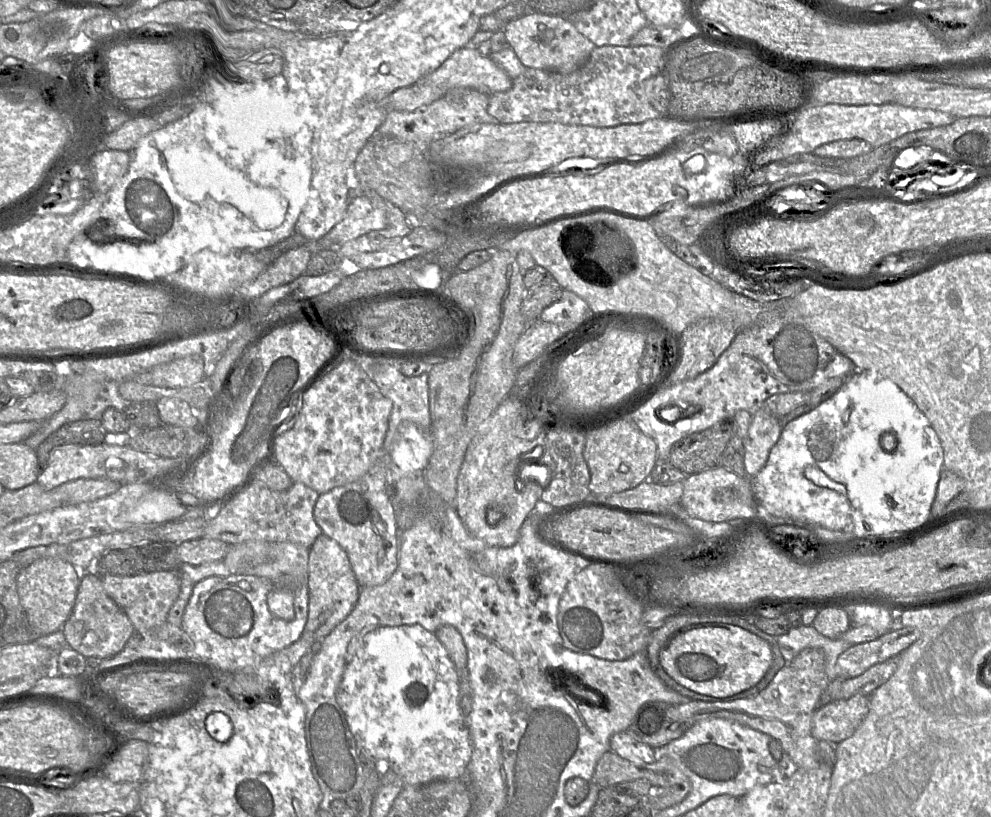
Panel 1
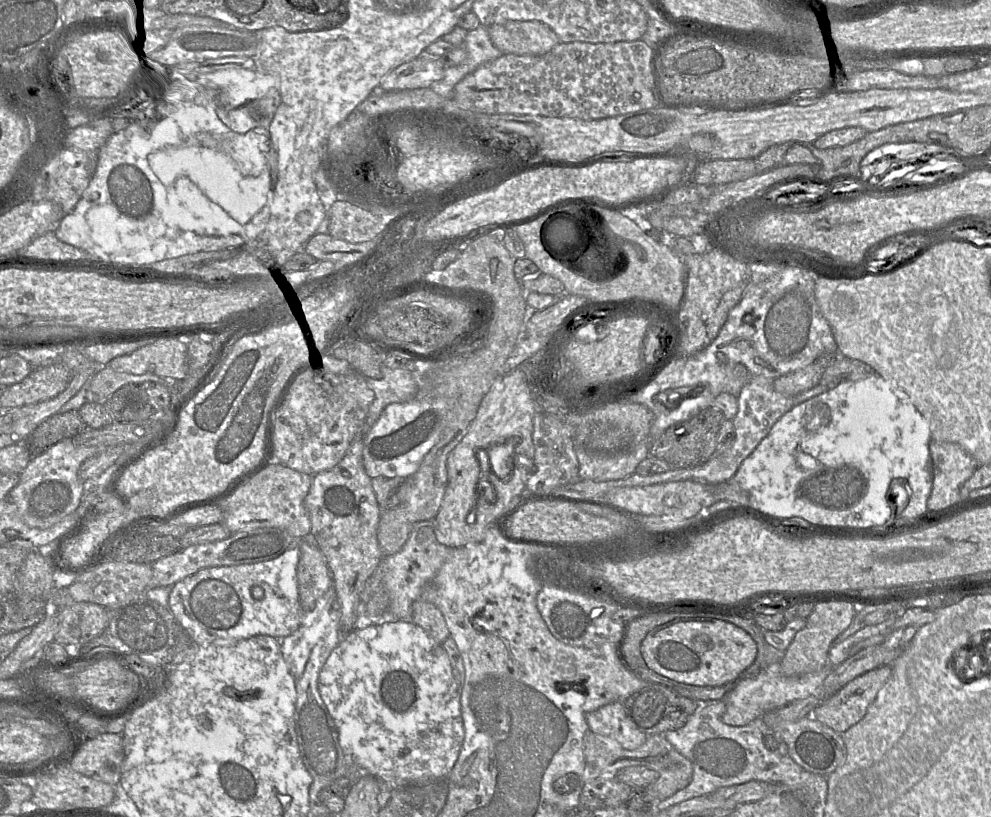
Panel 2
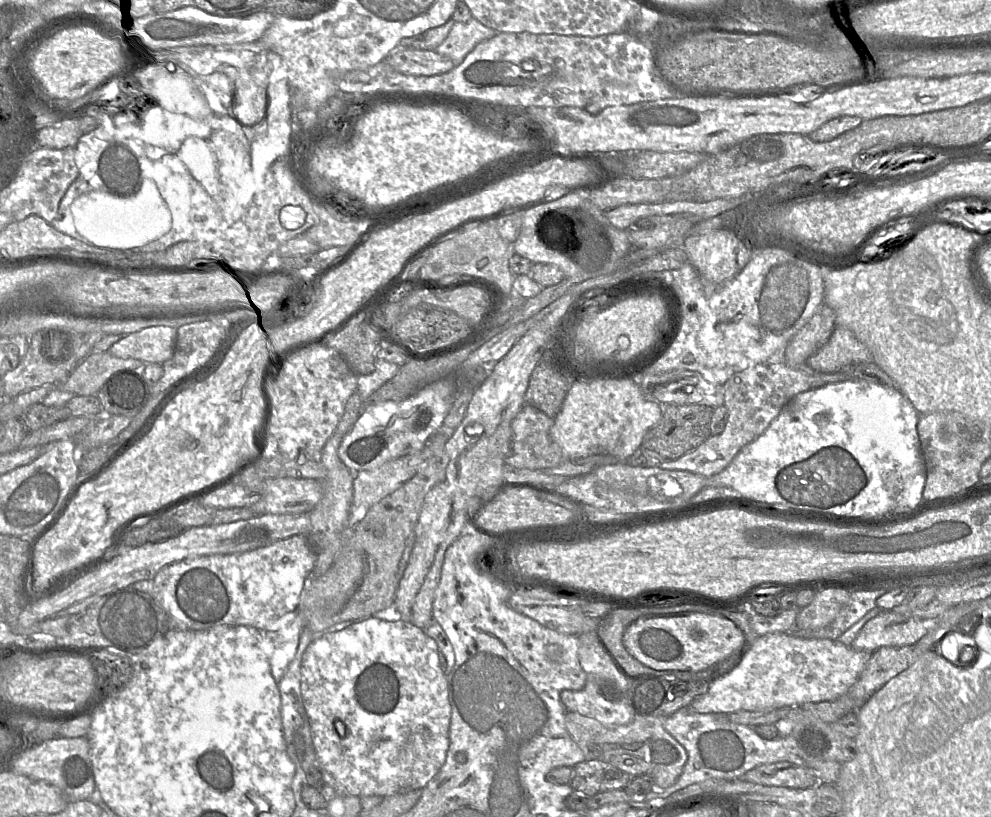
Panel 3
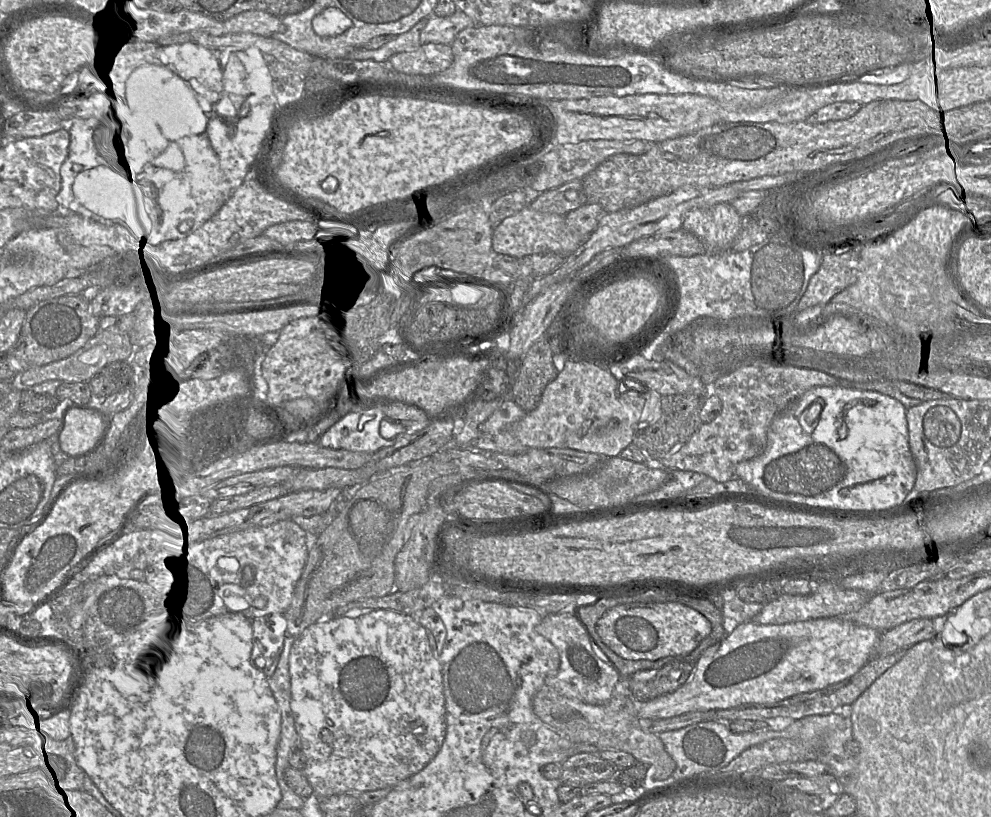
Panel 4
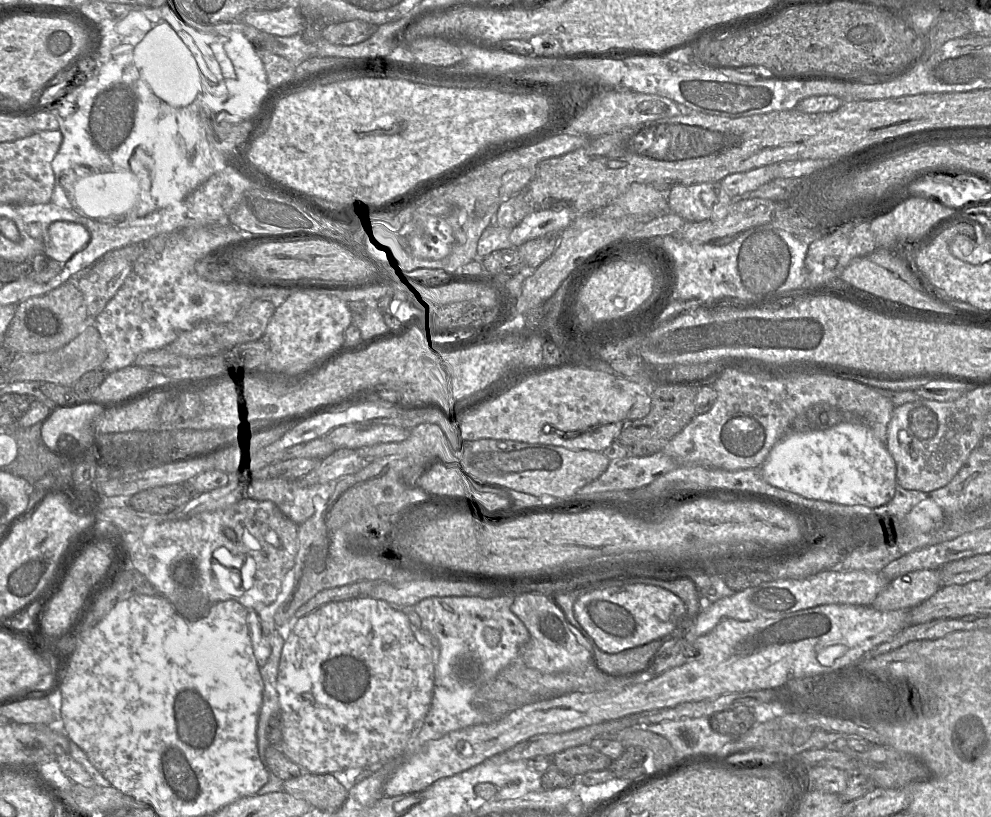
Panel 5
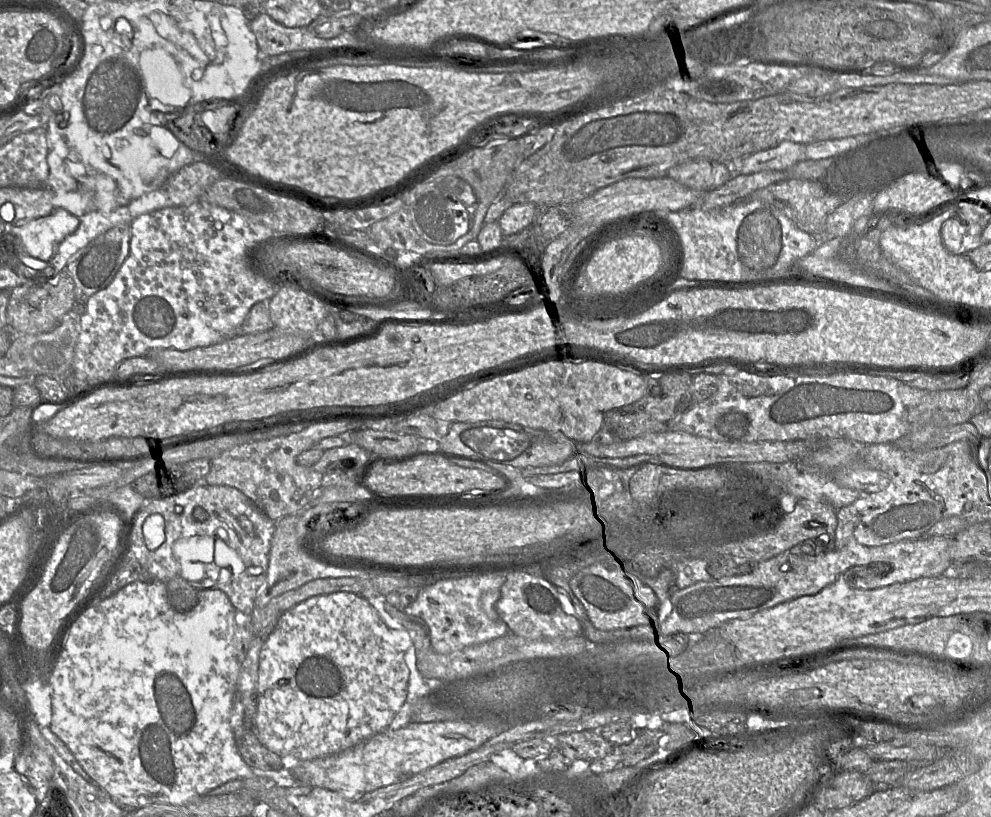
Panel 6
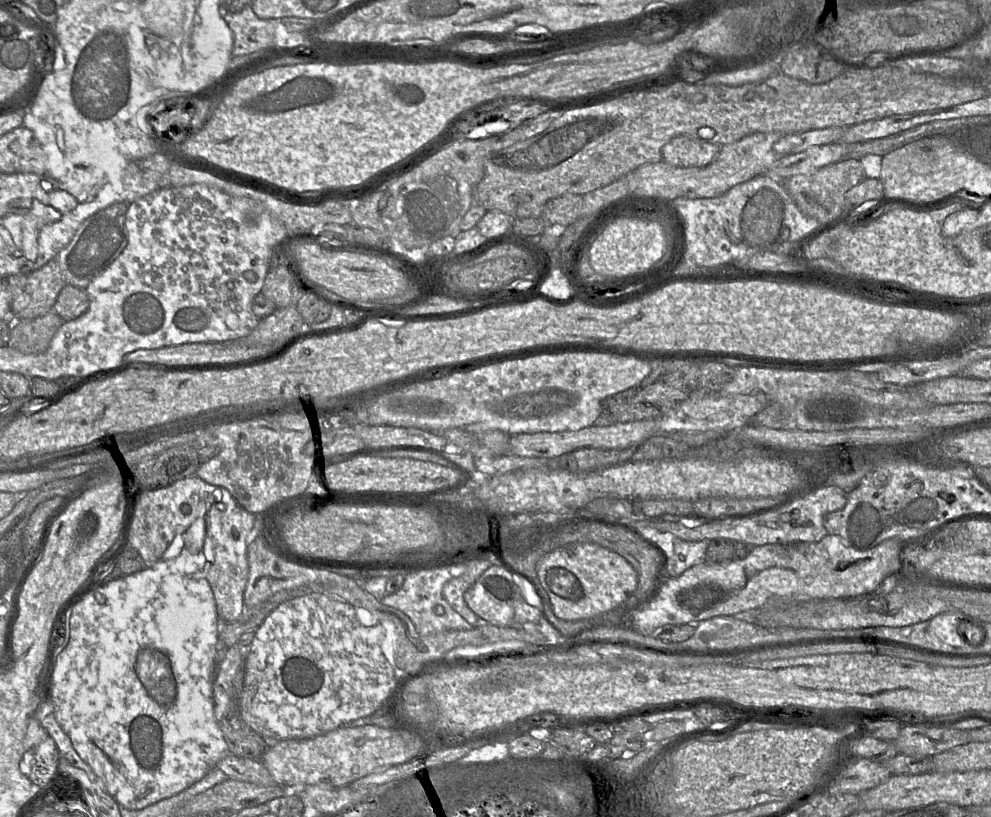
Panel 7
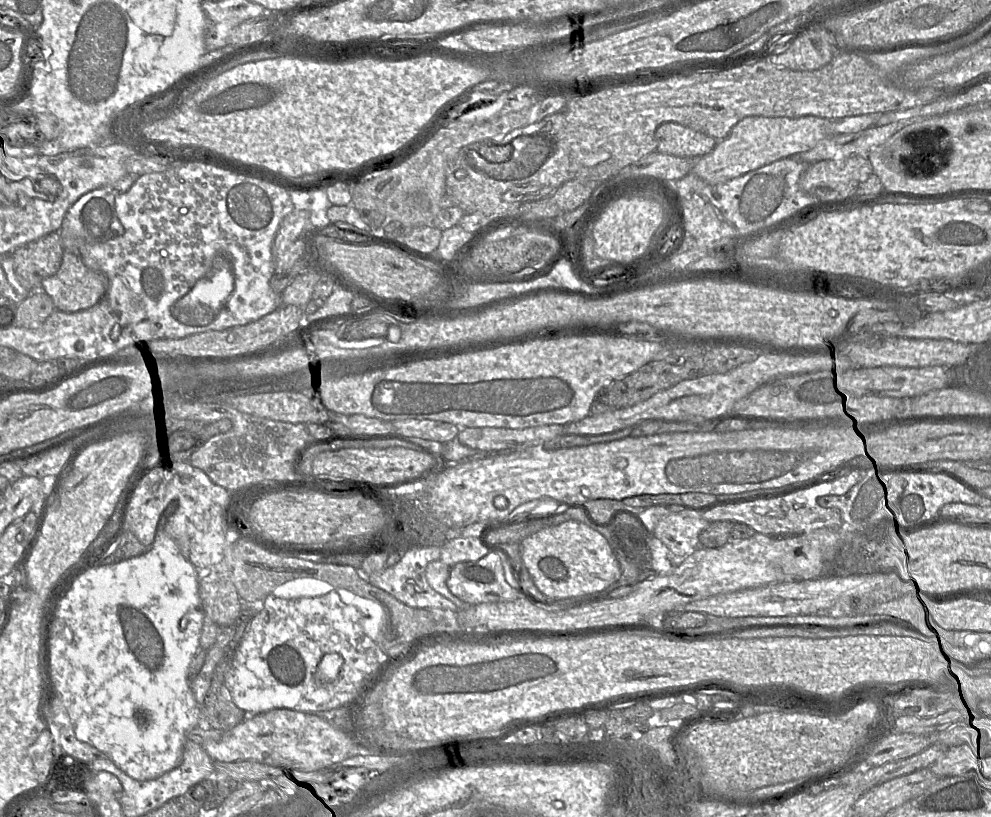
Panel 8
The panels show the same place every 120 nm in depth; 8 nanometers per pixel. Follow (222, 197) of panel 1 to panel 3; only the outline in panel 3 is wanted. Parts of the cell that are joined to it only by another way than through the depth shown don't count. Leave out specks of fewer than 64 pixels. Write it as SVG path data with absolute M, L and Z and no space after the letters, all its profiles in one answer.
M190 136L183 141L179 149L175 152L167 152L157 146L154 146L152 151L146 151L145 154L148 159L156 161L165 157L163 153L175 154L175 159L177 159L178 163L190 170L190 173L193 174L193 176L200 182L209 195L220 203L221 184L217 174L216 161L212 149L204 139L196 136Z

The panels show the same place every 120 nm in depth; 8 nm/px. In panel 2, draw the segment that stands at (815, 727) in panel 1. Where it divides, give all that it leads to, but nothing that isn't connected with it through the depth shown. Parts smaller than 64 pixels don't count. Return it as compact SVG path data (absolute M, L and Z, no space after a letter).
M883 665L856 677L818 706L812 717L837 733L844 733L864 717L891 675L892 665Z

